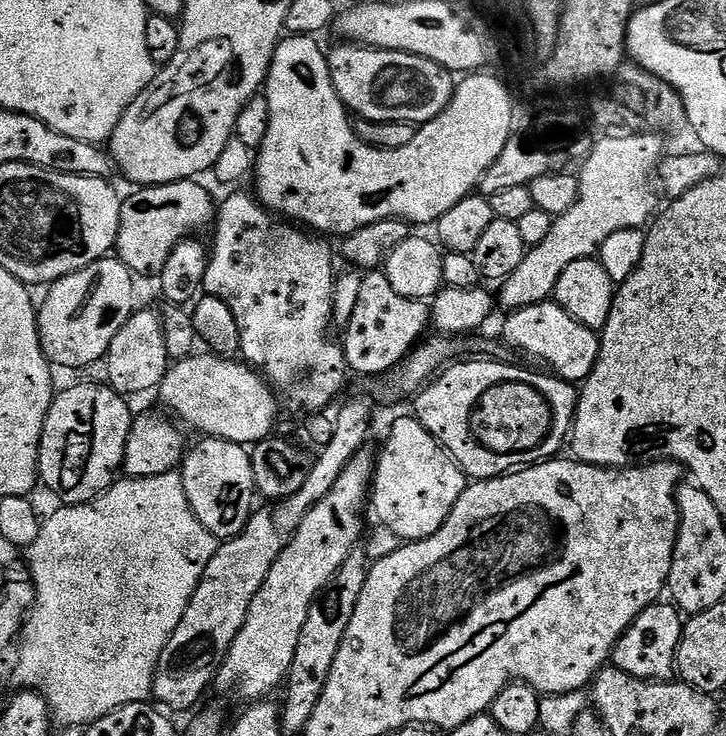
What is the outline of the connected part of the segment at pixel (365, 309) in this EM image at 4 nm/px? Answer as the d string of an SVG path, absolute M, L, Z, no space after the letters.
M369 271L364 276L362 290L358 290L358 303L354 305L354 314L343 329L342 347L349 373L383 377L411 355L425 337L424 331L427 328L430 328L430 308L425 301L402 298L402 294L398 294L398 290L390 286L383 271Z

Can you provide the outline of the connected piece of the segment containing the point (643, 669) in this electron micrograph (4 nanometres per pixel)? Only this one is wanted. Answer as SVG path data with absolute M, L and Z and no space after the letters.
M654 603L642 610L642 614L638 614L638 618L634 618L632 625L624 631L612 652L611 663L639 680L671 681L677 675L676 651L683 629L682 613L675 604Z

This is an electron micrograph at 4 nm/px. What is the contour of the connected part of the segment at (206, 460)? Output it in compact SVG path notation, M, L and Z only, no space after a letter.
M204 438L197 448L189 447L179 469L186 498L202 526L217 541L237 536L258 504L254 466L249 449L229 440Z

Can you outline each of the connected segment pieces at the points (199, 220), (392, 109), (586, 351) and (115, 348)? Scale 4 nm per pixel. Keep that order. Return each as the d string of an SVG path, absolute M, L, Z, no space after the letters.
M195 179L179 180L173 184L154 184L141 187L120 206L120 225L115 255L137 277L155 277L164 268L170 254L182 241L189 239L199 228L213 223L217 205L212 196Z
M340 42L333 52L327 53L327 57L334 90L345 108L349 113L376 124L428 124L446 110L456 93L458 80L453 73L438 66L438 62L408 52L381 52L351 42Z
M555 302L531 304L525 308L518 308L507 313L508 321L504 324L503 343L549 364L551 371L560 379L569 382L583 382L594 370L600 354L600 338L595 328L582 326L562 306Z
M133 311L126 326L122 326L118 334L114 334L114 342L110 342L106 361L109 366L107 385L119 396L133 398L132 396L138 395L139 392L148 392L151 388L152 391L159 389L170 367L164 326L159 315L155 311L153 313Z

